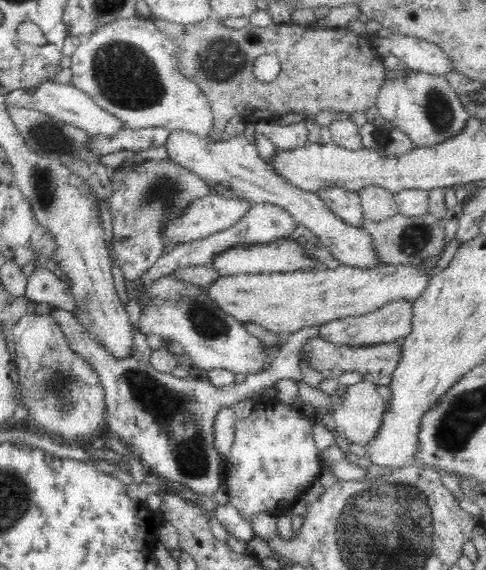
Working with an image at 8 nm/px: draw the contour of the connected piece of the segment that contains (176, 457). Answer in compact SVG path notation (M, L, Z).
M55 308L50 316L57 322L57 325L64 333L69 347L81 359L89 362L97 372L97 377L104 389L104 402L106 409L106 428L112 435L117 436L120 441L127 445L133 455L140 461L150 473L156 474L158 479L167 482L179 483L187 487L193 493L201 497L216 499L216 494L223 485L221 455L214 446L214 421L220 409L224 406L232 406L233 403L251 398L264 388L273 386L279 379L301 380L301 369L299 360L301 349L310 339L318 338L319 326L304 327L297 333L288 334L284 337L283 343L272 354L271 365L255 375L249 375L245 381L235 382L228 386L217 387L209 381L195 380L188 377L175 377L171 374L161 373L153 369L151 364L145 364L133 357L127 359L115 359L111 353L99 345L94 338L88 337L88 333L81 327L81 324L74 318L74 315L67 310Z

